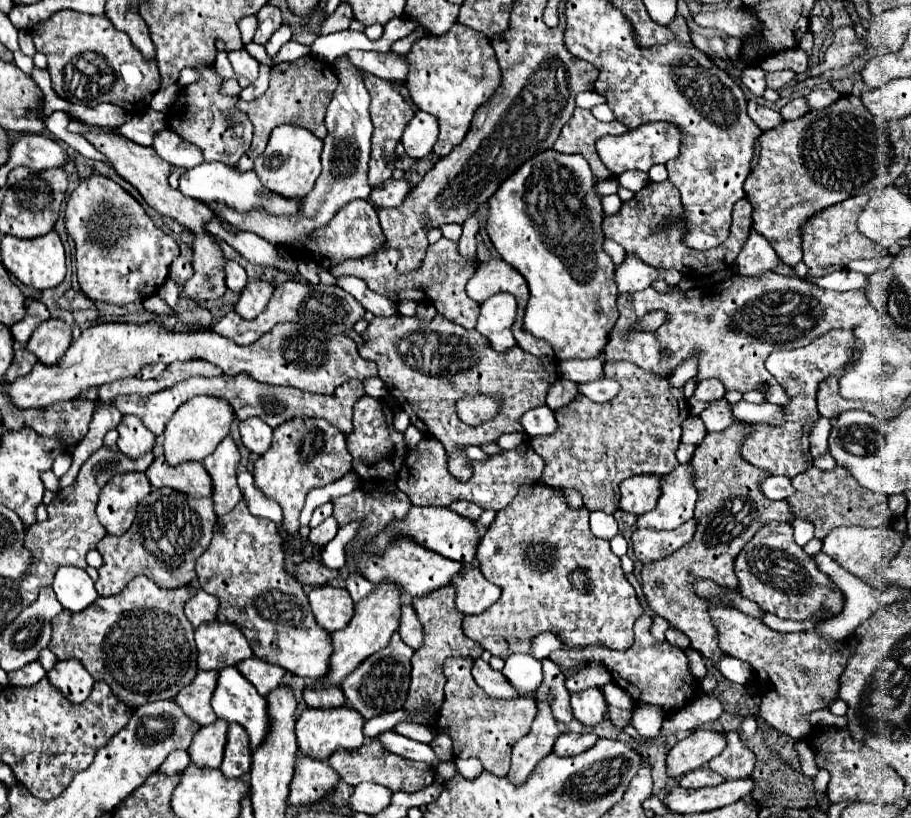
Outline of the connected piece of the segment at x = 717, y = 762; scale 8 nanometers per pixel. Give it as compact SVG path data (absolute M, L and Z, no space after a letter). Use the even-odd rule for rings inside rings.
M729 731L725 751L709 761L709 769L723 775L723 779L737 779L751 775L755 763L757 763L755 753L743 745L739 733Z

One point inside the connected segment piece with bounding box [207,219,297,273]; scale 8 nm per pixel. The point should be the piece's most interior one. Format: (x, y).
(254, 248)

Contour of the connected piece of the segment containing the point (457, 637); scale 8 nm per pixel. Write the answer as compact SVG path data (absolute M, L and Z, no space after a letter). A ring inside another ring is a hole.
M443 587L439 591L433 591L431 595L423 599L413 599L413 609L423 625L423 645L415 651L413 655L413 671L411 671L411 687L407 701L403 709L407 715L411 711L419 711L419 707L429 707L431 711L439 711L443 705L443 685L445 685L445 675L443 675L443 663L447 657L481 657L483 647L469 639L463 633L463 615L455 609L455 587Z

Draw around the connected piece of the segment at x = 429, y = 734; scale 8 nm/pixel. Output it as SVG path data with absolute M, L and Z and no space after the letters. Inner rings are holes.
M403 721L395 727L397 733L403 733L405 737L411 737L415 741L421 741L421 743L431 743L433 741L433 729L429 729L427 725L417 725L417 723L411 723L411 721Z

